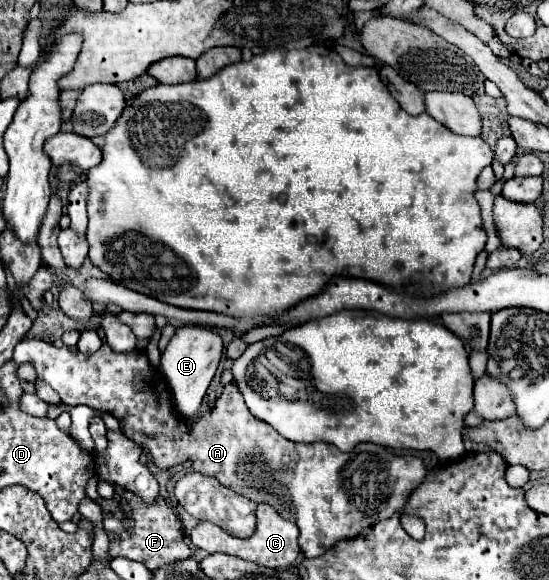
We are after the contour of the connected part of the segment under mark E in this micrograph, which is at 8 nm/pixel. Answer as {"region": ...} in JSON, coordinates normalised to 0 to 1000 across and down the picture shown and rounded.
{"region":[[[335,560],[335,564],[321,567],[310,591],[295,605],[291,636],[295,636],[302,657],[306,657],[306,664],[313,671],[321,709],[335,722],[342,722],[342,726],[357,722],[357,716],[364,709],[364,695],[368,695],[368,688],[375,681],[375,671],[379,671],[393,636],[397,636],[404,602],[408,602],[404,584],[386,567],[361,564],[361,560]]]}

